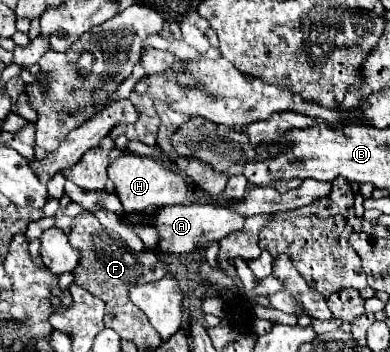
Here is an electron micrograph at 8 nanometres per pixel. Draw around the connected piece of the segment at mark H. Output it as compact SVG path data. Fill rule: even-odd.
M119 156L107 168L109 178L115 184L115 194L121 200L127 214L147 214L149 208L161 208L169 204L187 202L187 182L179 172L173 172L167 164L145 156Z

